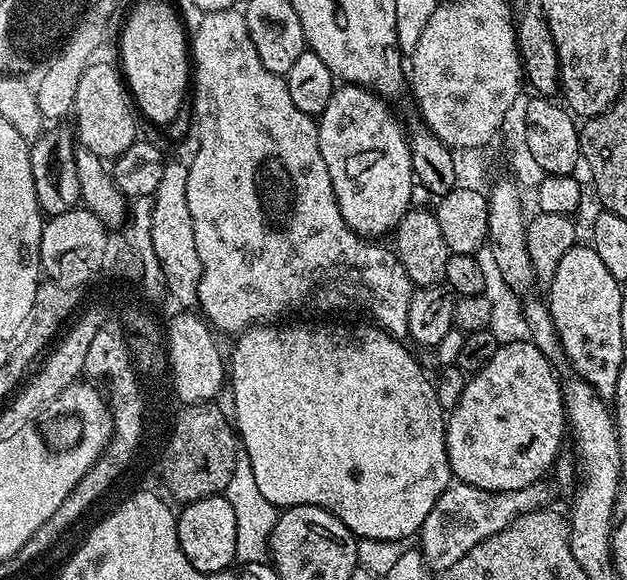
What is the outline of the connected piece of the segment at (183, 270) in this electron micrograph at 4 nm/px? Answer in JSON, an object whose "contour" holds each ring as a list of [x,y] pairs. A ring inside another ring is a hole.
{"contour":[[[165,161],[162,180],[158,180],[153,200],[153,216],[150,235],[154,253],[162,266],[168,293],[181,302],[181,307],[192,308],[197,305],[196,293],[202,276],[202,264],[198,260],[198,248],[194,248],[194,220],[190,220],[190,208],[186,204],[186,176],[188,167],[182,161]]]}

